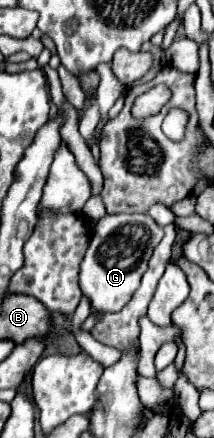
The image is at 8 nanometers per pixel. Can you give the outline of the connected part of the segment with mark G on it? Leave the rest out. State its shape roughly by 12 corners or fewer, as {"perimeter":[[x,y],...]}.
{"perimeter":[[146,214],[98,220],[80,288],[122,310],[162,228]]}

